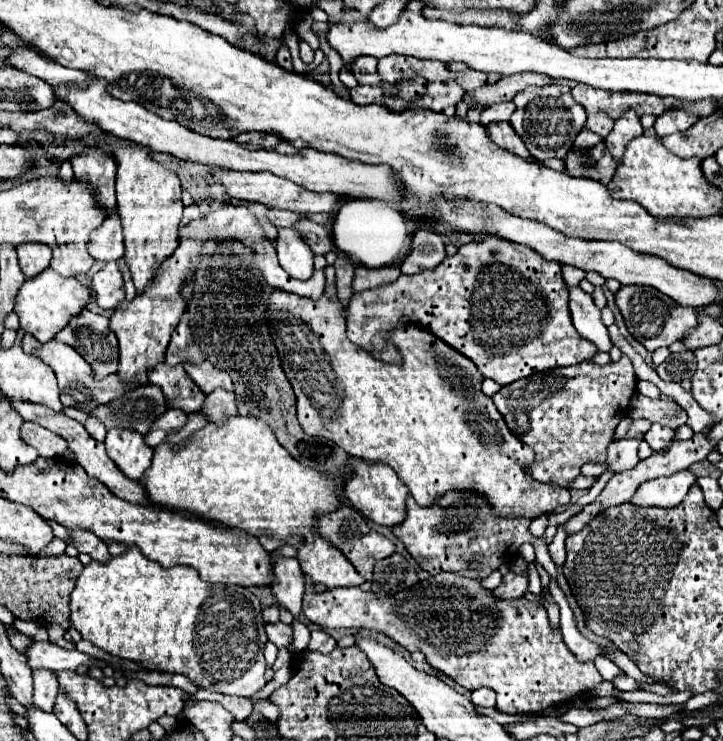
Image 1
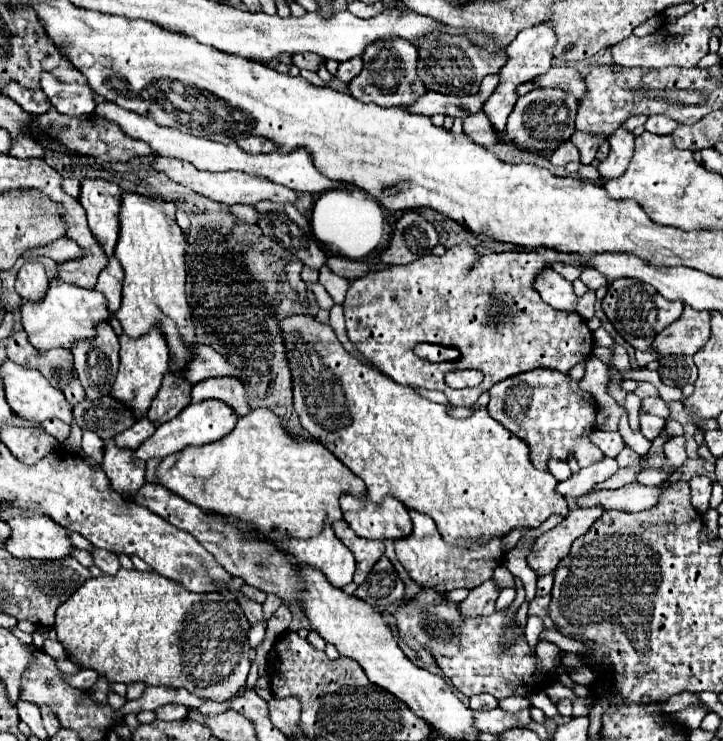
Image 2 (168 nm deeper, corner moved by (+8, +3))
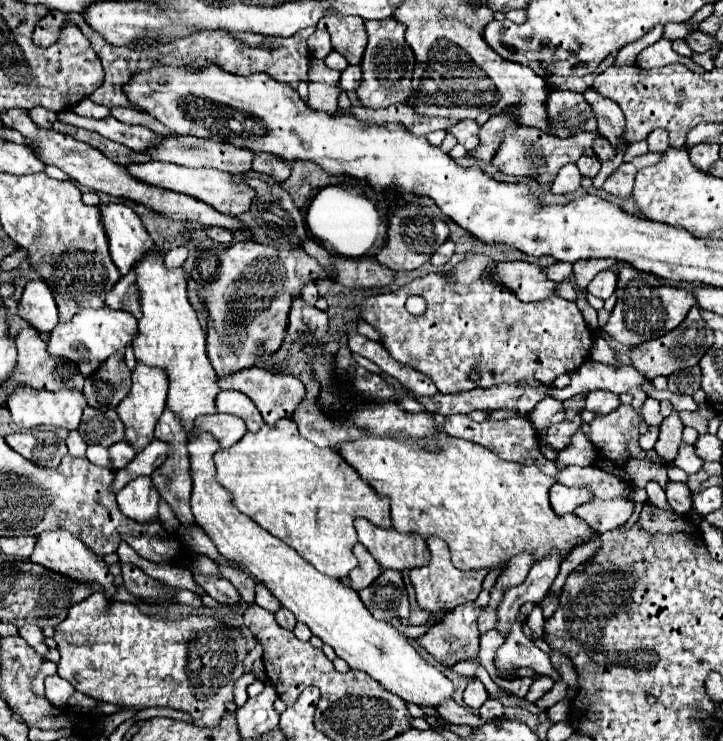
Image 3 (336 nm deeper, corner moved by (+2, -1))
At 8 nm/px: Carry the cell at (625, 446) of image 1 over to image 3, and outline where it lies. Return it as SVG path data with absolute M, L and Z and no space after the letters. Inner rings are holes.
M554 484L550 488L550 506L558 516L574 512L574 508L588 502L590 498L594 498L594 494L586 488L568 488L562 484Z

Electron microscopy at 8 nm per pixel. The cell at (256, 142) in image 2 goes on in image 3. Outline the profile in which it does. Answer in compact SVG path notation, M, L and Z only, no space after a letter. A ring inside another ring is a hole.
M262 152L256 154L252 170L262 172L266 176L274 176L274 180L278 180L278 182L284 182L290 176L290 166L286 162L282 162L274 154L262 154Z

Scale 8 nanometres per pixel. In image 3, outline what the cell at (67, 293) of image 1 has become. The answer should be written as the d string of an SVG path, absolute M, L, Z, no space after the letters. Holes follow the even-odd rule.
M108 306L94 310L84 308L80 310L68 324L58 324L54 332L50 332L48 340L48 352L52 356L62 356L66 360L72 360L84 378L94 374L94 370L100 368L100 364L112 356L112 352L118 352L124 356L124 348L132 344L134 332L136 332L136 318L130 312L122 310L110 310Z

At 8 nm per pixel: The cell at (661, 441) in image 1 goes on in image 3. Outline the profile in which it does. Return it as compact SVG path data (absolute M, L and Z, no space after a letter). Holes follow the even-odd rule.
M646 398L644 404L640 406L640 416L648 426L660 426L660 422L664 420L660 414L660 402L654 398Z

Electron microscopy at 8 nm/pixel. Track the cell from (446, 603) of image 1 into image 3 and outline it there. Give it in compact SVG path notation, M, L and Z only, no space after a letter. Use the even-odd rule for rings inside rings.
M472 678L472 680L468 682L468 688L464 690L464 704L466 704L468 708L478 710L478 708L486 702L486 698L488 698L488 692L486 692L484 684L482 684L478 678Z

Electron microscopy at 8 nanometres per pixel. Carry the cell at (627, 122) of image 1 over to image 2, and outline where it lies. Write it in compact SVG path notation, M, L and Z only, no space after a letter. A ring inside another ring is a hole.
M620 126L620 128L616 128L616 132L612 132L608 142L610 142L610 154L598 166L600 176L606 180L622 176L624 170L628 168L628 162L634 152L634 134L628 132L624 126Z

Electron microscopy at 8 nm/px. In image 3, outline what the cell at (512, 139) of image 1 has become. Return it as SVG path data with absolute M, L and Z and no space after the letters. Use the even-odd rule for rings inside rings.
M460 120L458 124L450 126L446 132L456 136L458 144L462 144L466 150L472 150L478 144L478 130L480 126L474 120Z

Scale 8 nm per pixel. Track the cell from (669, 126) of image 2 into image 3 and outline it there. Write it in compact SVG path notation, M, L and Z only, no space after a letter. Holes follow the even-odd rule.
M654 130L650 136L648 136L648 146L652 152L666 152L668 148L668 132L666 130Z

